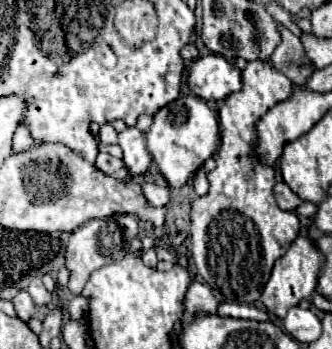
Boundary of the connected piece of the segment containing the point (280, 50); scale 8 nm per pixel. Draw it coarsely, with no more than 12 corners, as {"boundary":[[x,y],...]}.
{"boundary":[[283,25],[283,41],[271,55],[277,71],[305,83],[315,71],[299,37]]}

